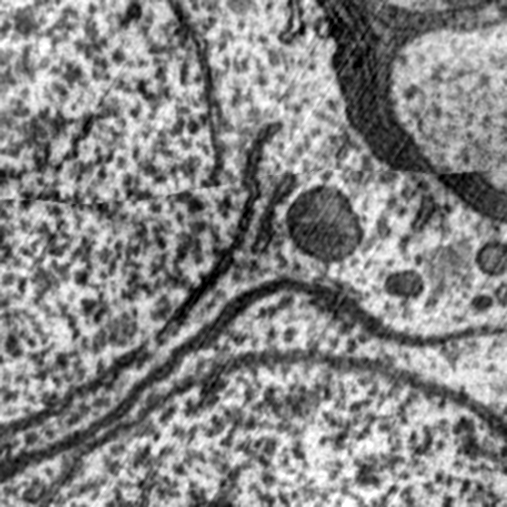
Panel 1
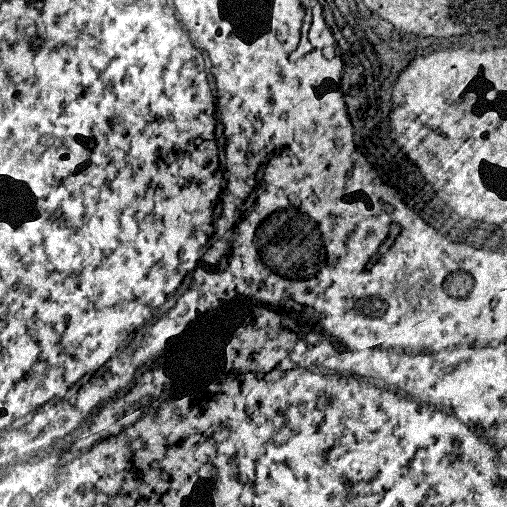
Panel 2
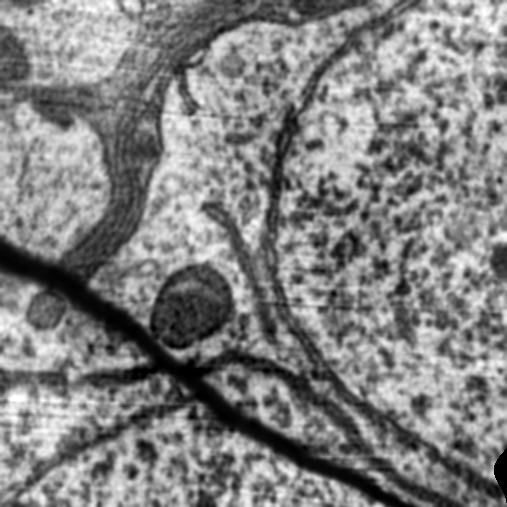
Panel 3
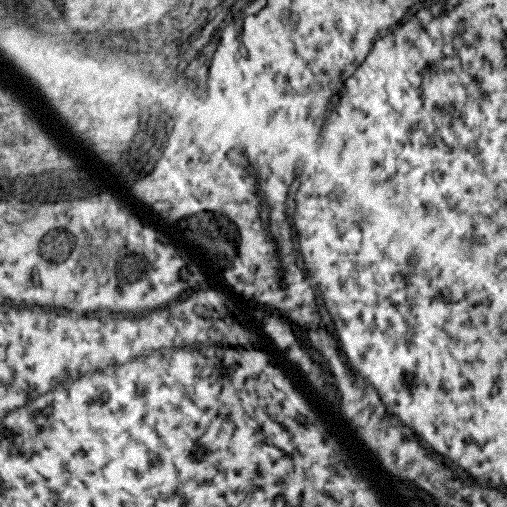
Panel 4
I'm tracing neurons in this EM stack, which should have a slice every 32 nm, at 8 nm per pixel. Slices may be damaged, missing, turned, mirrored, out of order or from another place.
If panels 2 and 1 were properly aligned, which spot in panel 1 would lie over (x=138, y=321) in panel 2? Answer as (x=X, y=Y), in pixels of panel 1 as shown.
(x=173, y=302)

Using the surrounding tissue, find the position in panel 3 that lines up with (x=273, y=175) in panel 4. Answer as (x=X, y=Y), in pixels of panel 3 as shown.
(x=252, y=228)

